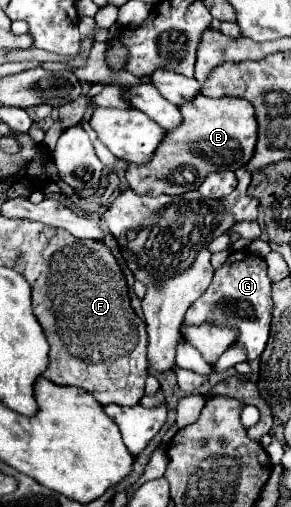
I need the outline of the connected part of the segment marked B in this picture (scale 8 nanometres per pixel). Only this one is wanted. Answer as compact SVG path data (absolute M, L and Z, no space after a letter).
M203 94L193 96L179 106L183 122L181 126L165 132L157 150L145 164L129 164L125 178L131 190L139 194L183 194L197 190L203 178L217 170L237 170L247 164L253 156L257 140L257 122L255 112L247 100L241 98L209 98Z

